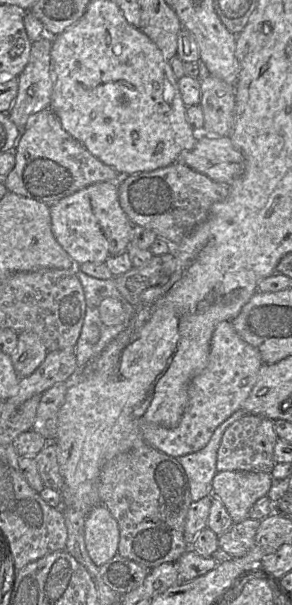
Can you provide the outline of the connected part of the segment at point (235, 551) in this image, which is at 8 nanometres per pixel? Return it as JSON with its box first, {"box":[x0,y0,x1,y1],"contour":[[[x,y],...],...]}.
{"box":[218,518,260,558],"contour":[[[246,518],[234,523],[230,529],[218,536],[220,554],[229,558],[241,558],[254,546],[260,521]]]}

